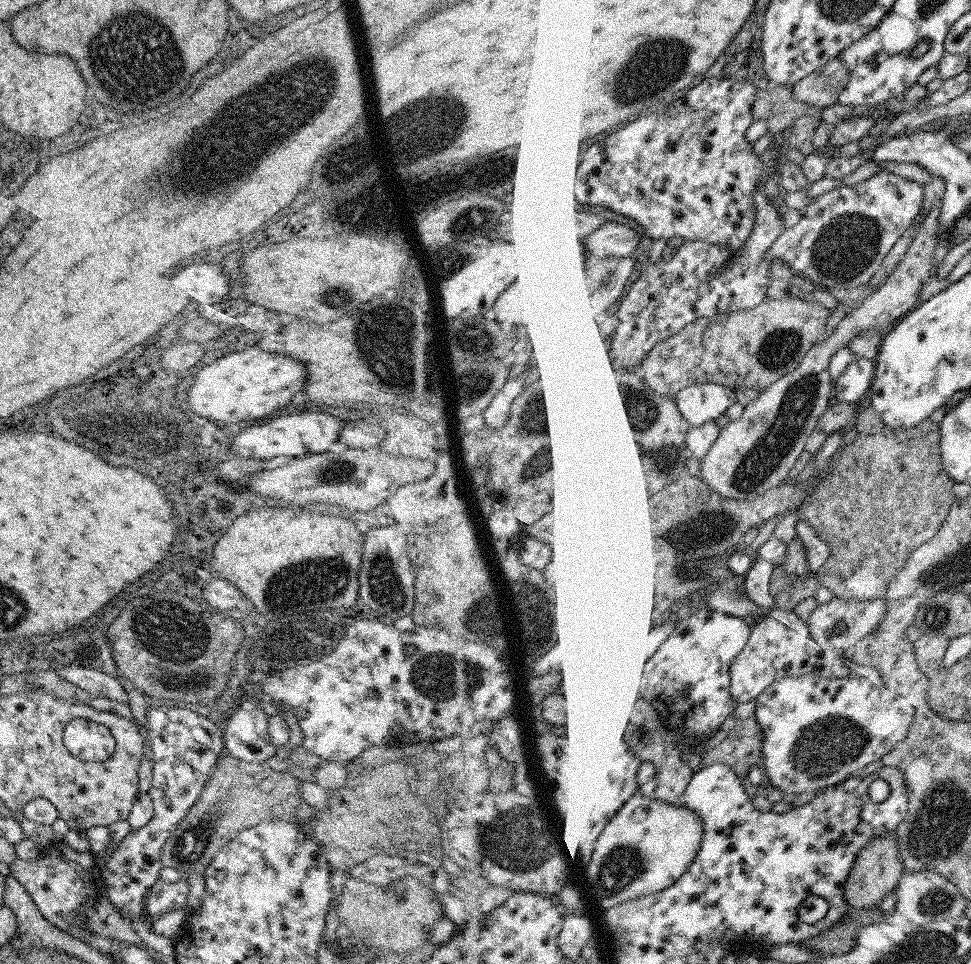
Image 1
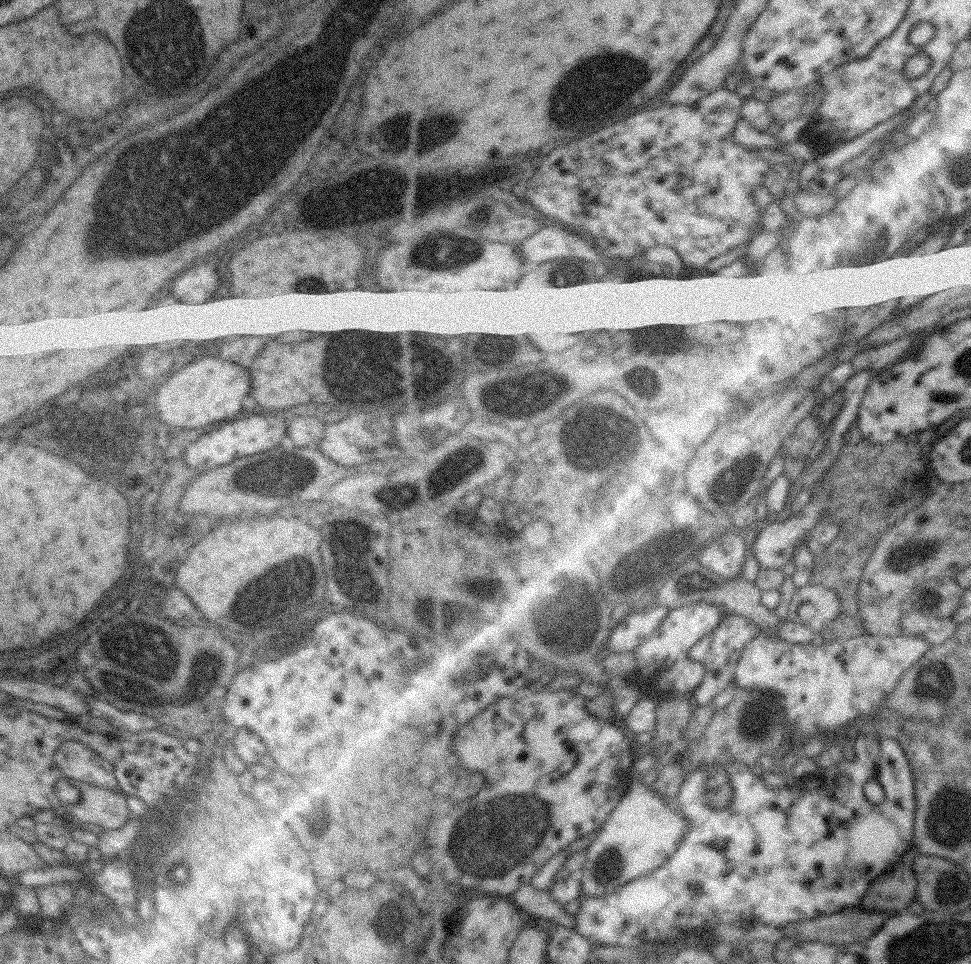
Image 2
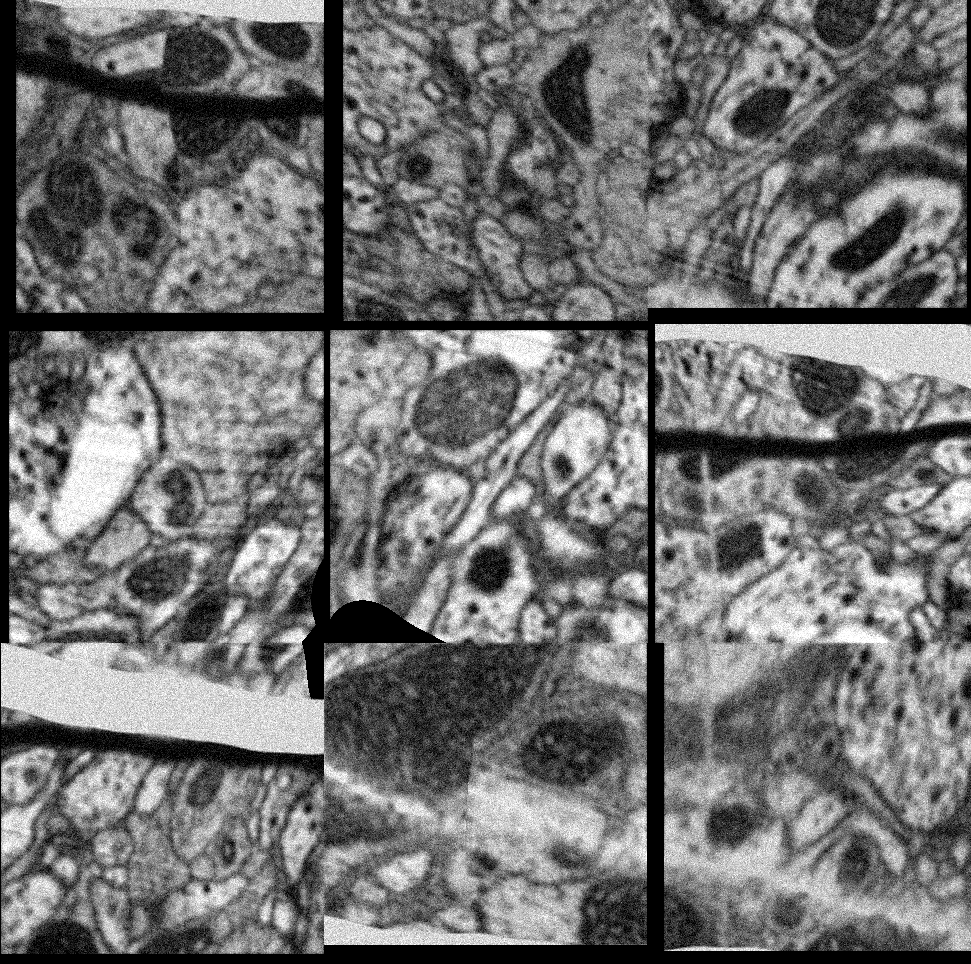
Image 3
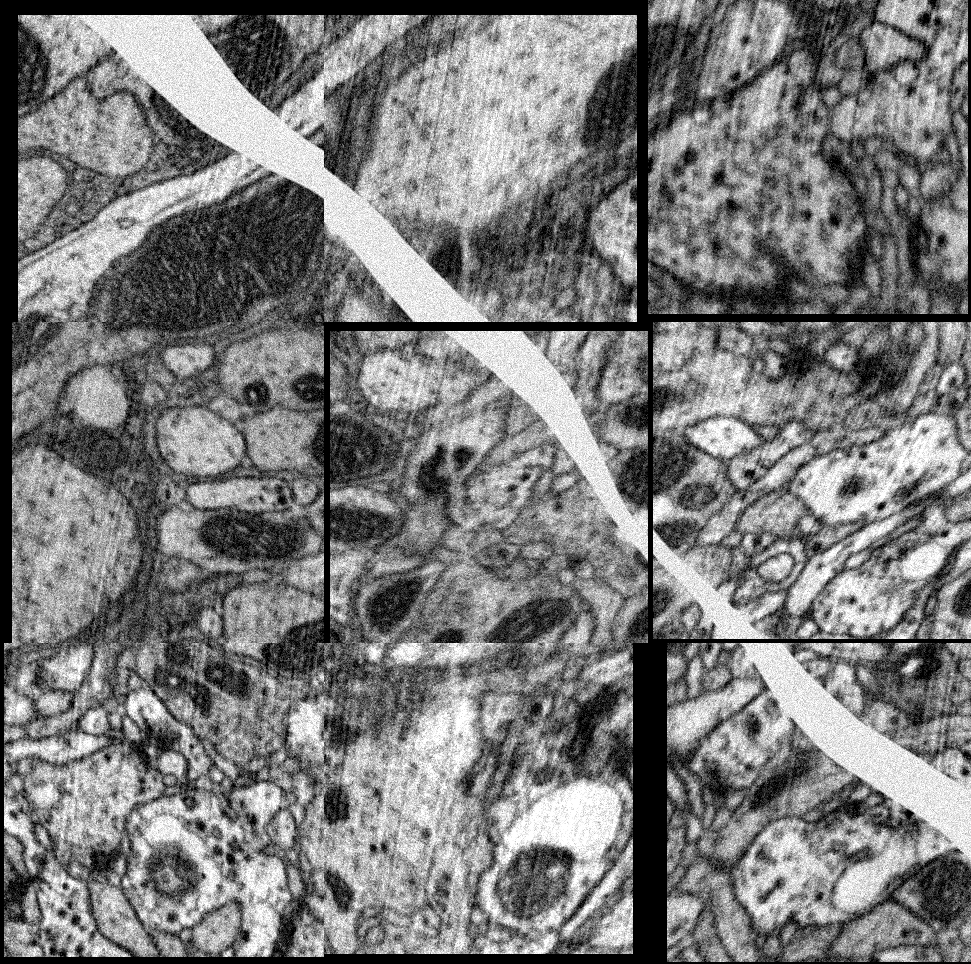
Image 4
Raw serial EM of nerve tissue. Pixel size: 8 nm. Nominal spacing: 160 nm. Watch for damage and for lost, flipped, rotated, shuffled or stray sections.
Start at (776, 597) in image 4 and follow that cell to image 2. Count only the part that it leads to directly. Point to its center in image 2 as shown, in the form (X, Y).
(634, 630)

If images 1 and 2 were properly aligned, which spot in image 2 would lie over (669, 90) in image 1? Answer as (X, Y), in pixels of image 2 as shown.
(630, 111)

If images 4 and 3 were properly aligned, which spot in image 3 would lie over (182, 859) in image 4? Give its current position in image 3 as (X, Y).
(368, 92)

